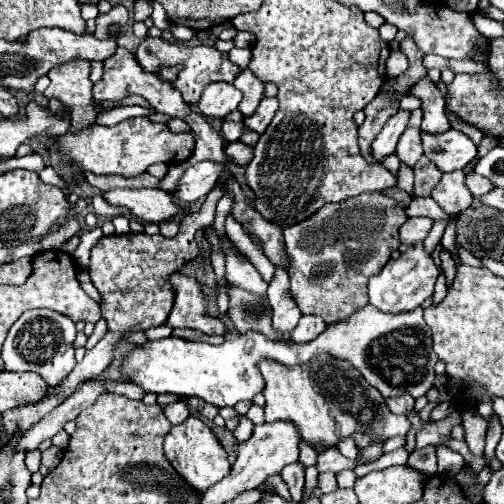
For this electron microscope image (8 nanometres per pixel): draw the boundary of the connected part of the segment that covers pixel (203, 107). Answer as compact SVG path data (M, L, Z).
M214 82L214 84L208 84L206 90L202 92L198 108L204 116L220 120L226 114L230 114L232 110L236 110L240 100L242 100L242 94L240 90L236 90L234 84Z

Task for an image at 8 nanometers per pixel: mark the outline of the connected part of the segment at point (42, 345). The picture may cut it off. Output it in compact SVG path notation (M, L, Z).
M46 308L28 310L10 328L2 348L2 360L6 364L6 370L10 372L34 372L42 376L44 382L48 382L48 386L56 386L76 366L74 346L72 346L74 338L76 338L76 326L68 316Z

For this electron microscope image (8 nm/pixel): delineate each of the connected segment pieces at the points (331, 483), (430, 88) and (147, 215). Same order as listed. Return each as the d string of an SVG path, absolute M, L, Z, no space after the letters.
M322 472L320 480L318 480L318 488L322 490L322 494L330 494L338 488L336 484L336 474L334 472Z
M420 78L420 82L416 82L416 86L412 86L412 90L408 90L408 96L420 98L420 108L424 112L424 120L422 120L422 130L430 132L430 134L440 134L444 130L450 128L450 120L446 116L444 110L444 96L438 90L438 86L428 78Z
M116 188L102 192L102 198L110 206L128 208L132 216L144 222L158 224L182 212L182 208L174 204L172 196L158 188Z

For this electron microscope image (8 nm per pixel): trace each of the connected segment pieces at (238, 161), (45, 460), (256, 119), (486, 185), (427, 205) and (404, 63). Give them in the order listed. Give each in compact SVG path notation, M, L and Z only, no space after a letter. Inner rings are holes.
M238 140L238 142L226 144L226 154L236 166L246 166L252 160L252 156L254 156L254 148L246 146L244 142Z
M50 446L48 450L44 450L44 452L42 452L40 472L42 472L42 474L48 474L52 468L56 468L58 462L60 462L60 454L62 454L62 450L56 448L56 446Z
M264 98L264 100L260 102L258 110L256 110L252 116L244 118L244 124L246 124L250 130L254 130L254 132L264 134L266 126L272 122L276 110L278 110L278 102L276 102L276 98Z
M468 174L466 176L466 186L472 192L474 198L480 198L484 194L488 194L488 190L494 190L492 182L488 182L488 178L480 178L478 174Z
M412 198L412 202L406 208L406 214L410 218L426 216L426 218L432 218L432 220L446 220L446 222L450 220L450 216L432 198Z
M396 50L390 54L388 62L386 62L386 74L390 78L396 78L400 74L404 74L404 70L408 70L408 58L402 50Z

